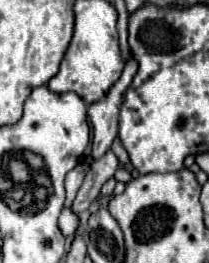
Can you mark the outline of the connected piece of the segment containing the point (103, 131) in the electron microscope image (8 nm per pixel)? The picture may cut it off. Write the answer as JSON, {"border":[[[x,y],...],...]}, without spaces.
{"border":[[[131,56],[125,64],[125,70],[121,78],[115,82],[115,86],[107,92],[107,96],[95,104],[89,106],[87,116],[93,126],[93,146],[91,146],[91,156],[99,158],[103,156],[111,144],[113,138],[117,136],[117,124],[119,124],[119,110],[125,100],[125,92],[133,82],[133,76],[137,74],[137,60]]]}

